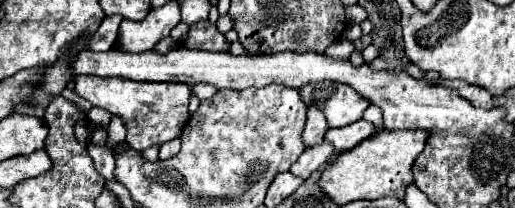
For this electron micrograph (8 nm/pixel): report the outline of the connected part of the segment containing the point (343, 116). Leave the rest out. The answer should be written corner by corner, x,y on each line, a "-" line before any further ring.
309,82
299,88
299,96
307,106
317,106
325,114
329,128
341,128
357,122
369,106
365,98
341,82

